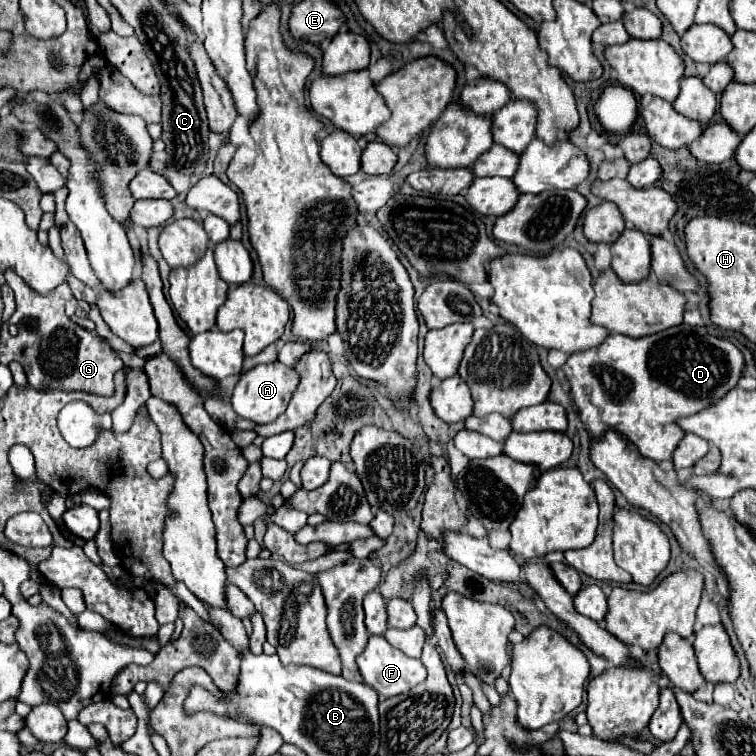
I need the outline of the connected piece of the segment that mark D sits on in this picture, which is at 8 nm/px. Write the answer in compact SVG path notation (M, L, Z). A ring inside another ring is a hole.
M681 324L645 338L609 334L603 344L571 354L561 370L569 380L571 396L579 408L581 422L593 438L601 438L609 430L619 432L637 446L643 458L659 464L663 460L671 460L673 450L685 434L679 430L675 420L711 406L737 386L743 370L743 354L729 340L707 334L705 326L691 328Z

